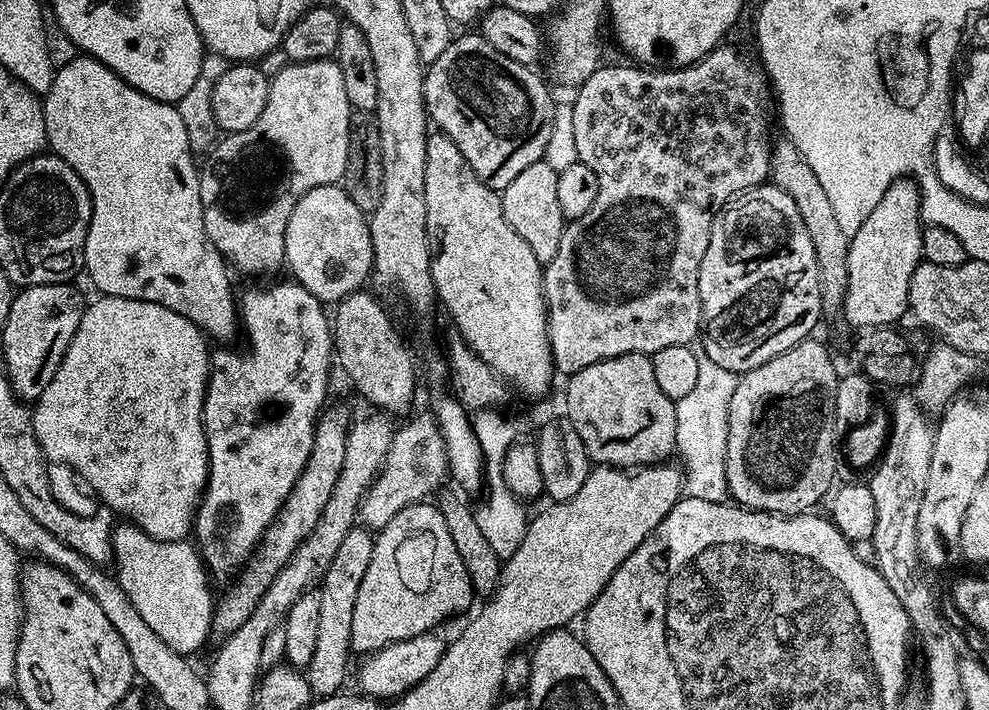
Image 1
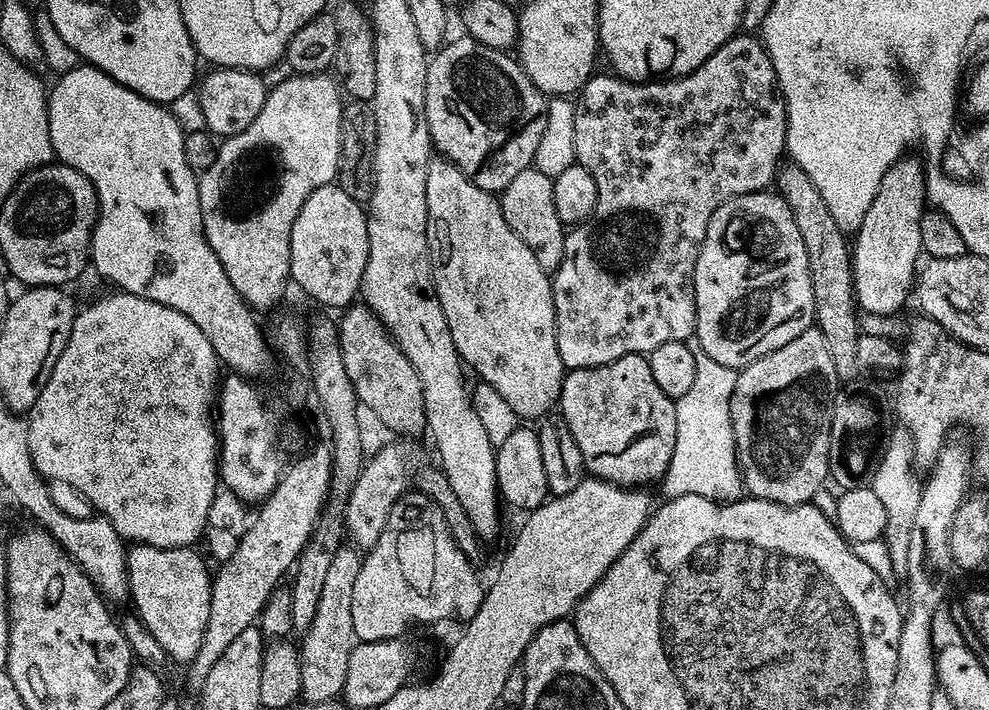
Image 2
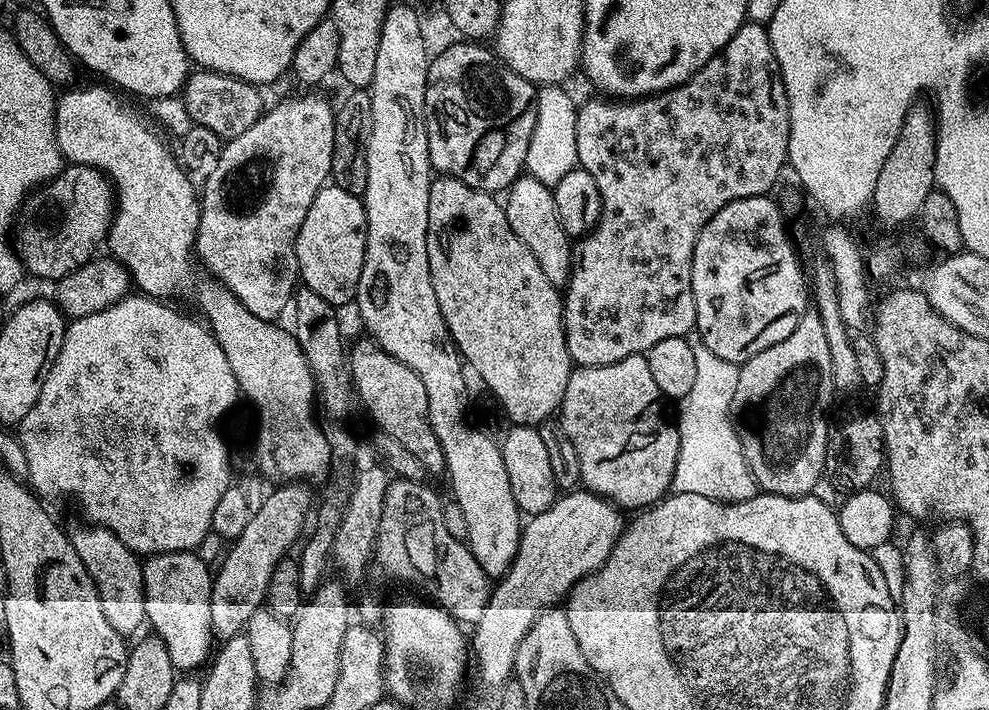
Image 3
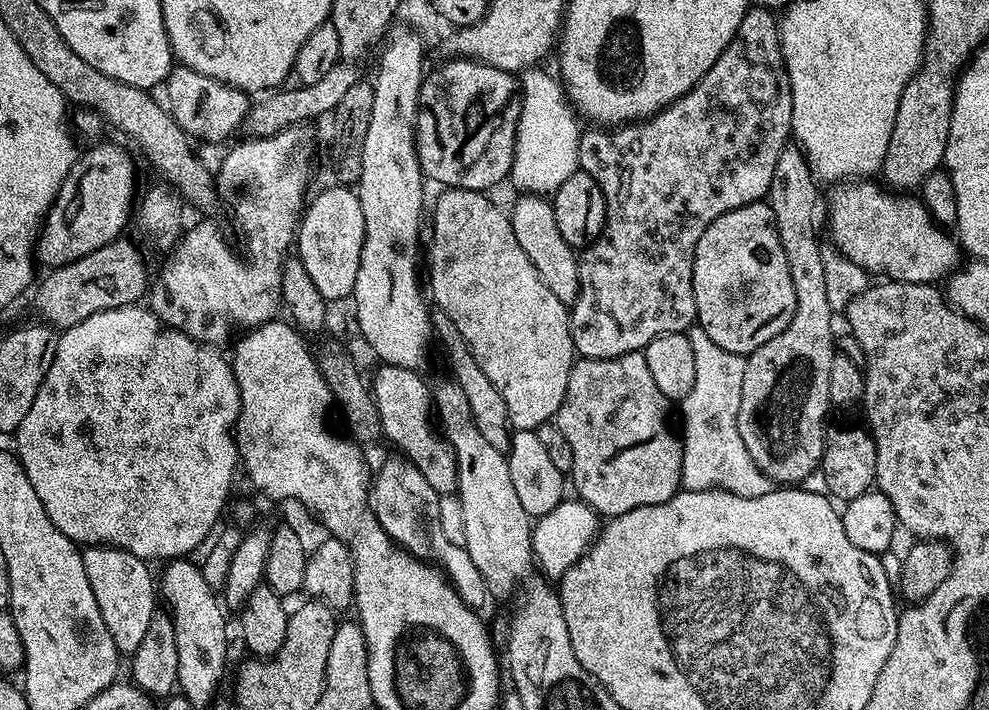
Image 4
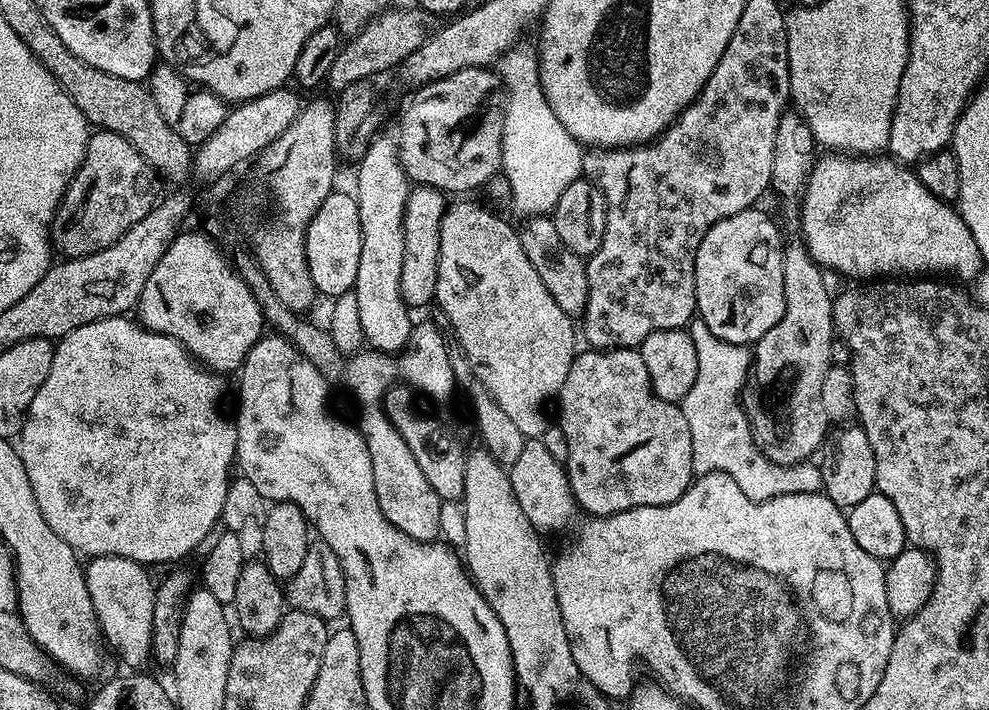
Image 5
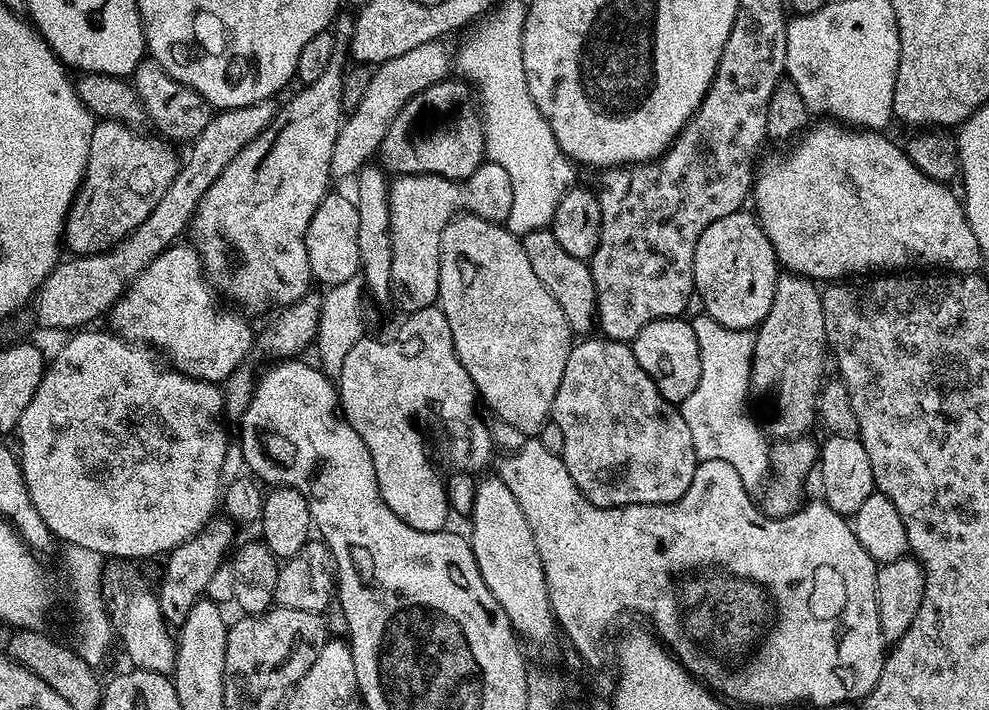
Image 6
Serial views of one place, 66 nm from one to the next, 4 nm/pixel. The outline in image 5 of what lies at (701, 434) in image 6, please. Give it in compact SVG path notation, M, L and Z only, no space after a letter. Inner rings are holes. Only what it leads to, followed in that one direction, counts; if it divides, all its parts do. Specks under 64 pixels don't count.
M699 318L693 319L686 331L698 353L698 378L694 378L690 394L686 394L682 401L686 422L690 426L693 473L726 474L738 482L738 490L742 490L742 494L751 500L762 501L786 494L821 491L819 463L805 462L791 466L772 464L754 442L742 403L744 384L752 368L752 348L746 344L724 342Z

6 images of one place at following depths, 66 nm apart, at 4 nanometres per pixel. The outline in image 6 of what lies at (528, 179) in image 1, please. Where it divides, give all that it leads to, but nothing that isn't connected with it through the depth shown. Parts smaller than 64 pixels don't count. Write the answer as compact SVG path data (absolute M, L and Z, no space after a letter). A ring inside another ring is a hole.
M551 227L534 230L522 239L526 259L534 269L534 274L541 280L542 286L550 290L554 302L558 302L558 307L562 309L562 314L566 314L566 322L571 326L573 333L591 333L588 331L591 328L593 331L596 324L596 291L589 261L566 254L566 250L562 250L562 245L558 243L558 238L554 238Z

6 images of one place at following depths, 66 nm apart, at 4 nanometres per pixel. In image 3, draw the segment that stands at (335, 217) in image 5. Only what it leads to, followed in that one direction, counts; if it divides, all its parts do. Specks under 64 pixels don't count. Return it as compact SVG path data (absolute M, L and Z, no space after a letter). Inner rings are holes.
M335 186L321 188L306 210L306 222L298 230L296 257L303 287L314 290L333 306L351 305L356 299L358 278L366 254L366 210L361 197Z

